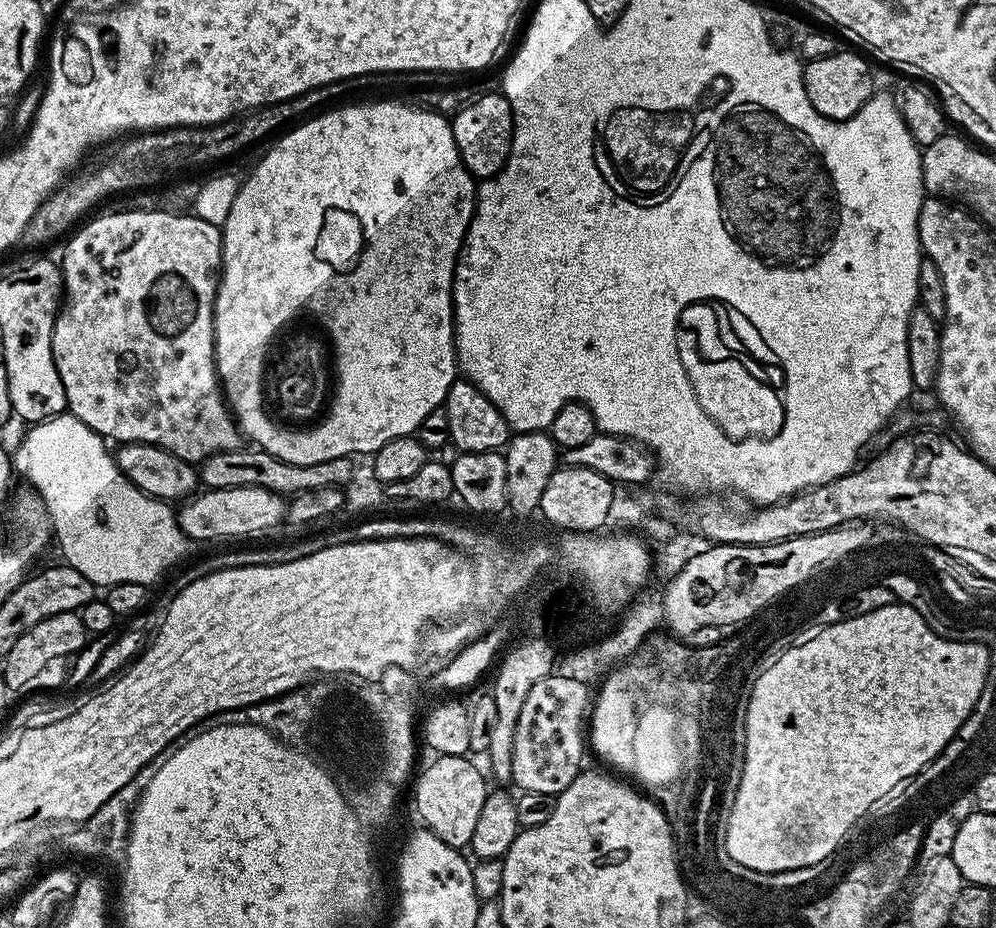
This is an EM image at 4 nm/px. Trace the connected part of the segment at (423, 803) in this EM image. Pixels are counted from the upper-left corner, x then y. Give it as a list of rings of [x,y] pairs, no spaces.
[[[436,756],[433,761],[420,777],[415,777],[416,812],[424,819],[421,820],[423,827],[442,838],[442,842],[446,842],[451,848],[467,849],[474,834],[474,825],[478,822],[478,813],[482,811],[482,802],[489,794],[489,785],[484,785],[483,774],[471,764],[468,756]]]

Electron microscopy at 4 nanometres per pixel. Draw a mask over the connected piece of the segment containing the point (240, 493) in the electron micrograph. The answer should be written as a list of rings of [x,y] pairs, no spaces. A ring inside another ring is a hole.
[[[230,487],[226,490],[203,491],[185,501],[177,511],[177,524],[185,537],[191,541],[210,540],[212,538],[232,538],[248,536],[262,532],[274,525],[285,515],[286,504],[276,492],[262,487]],[[202,494],[202,495],[201,495]]]

